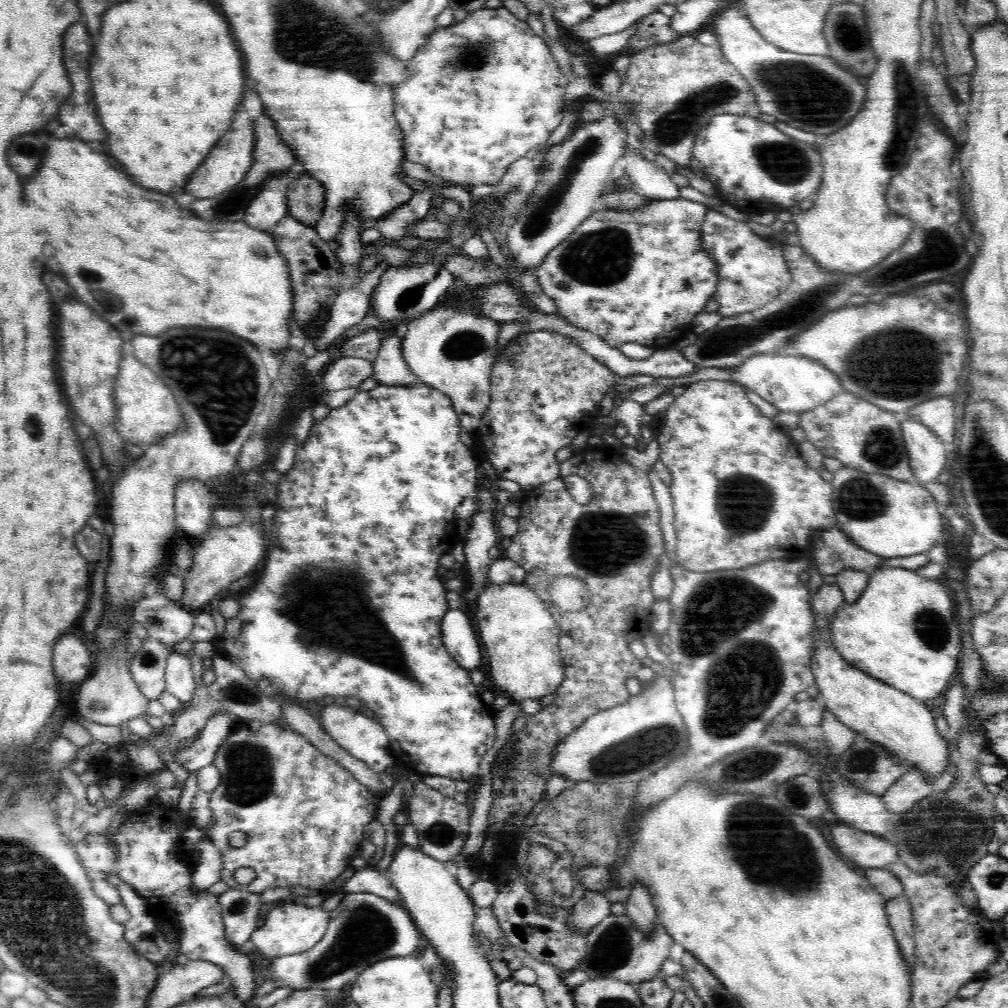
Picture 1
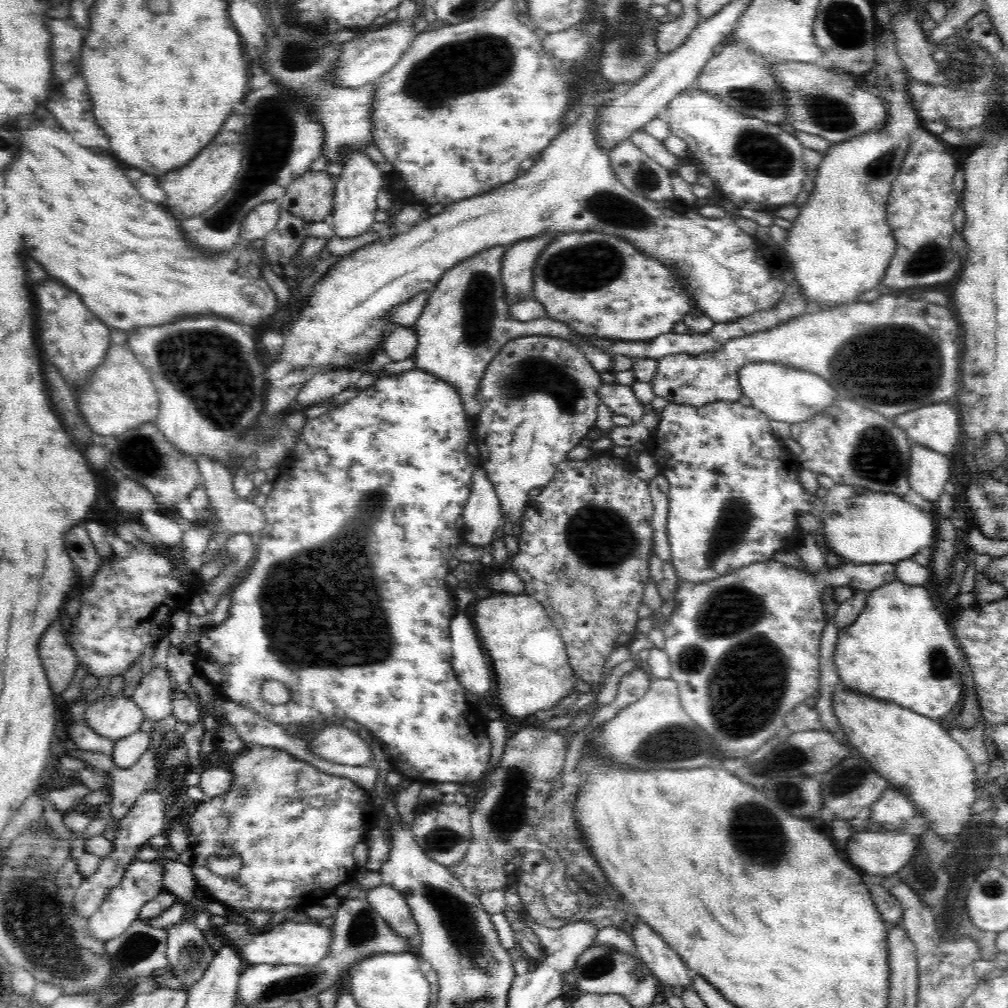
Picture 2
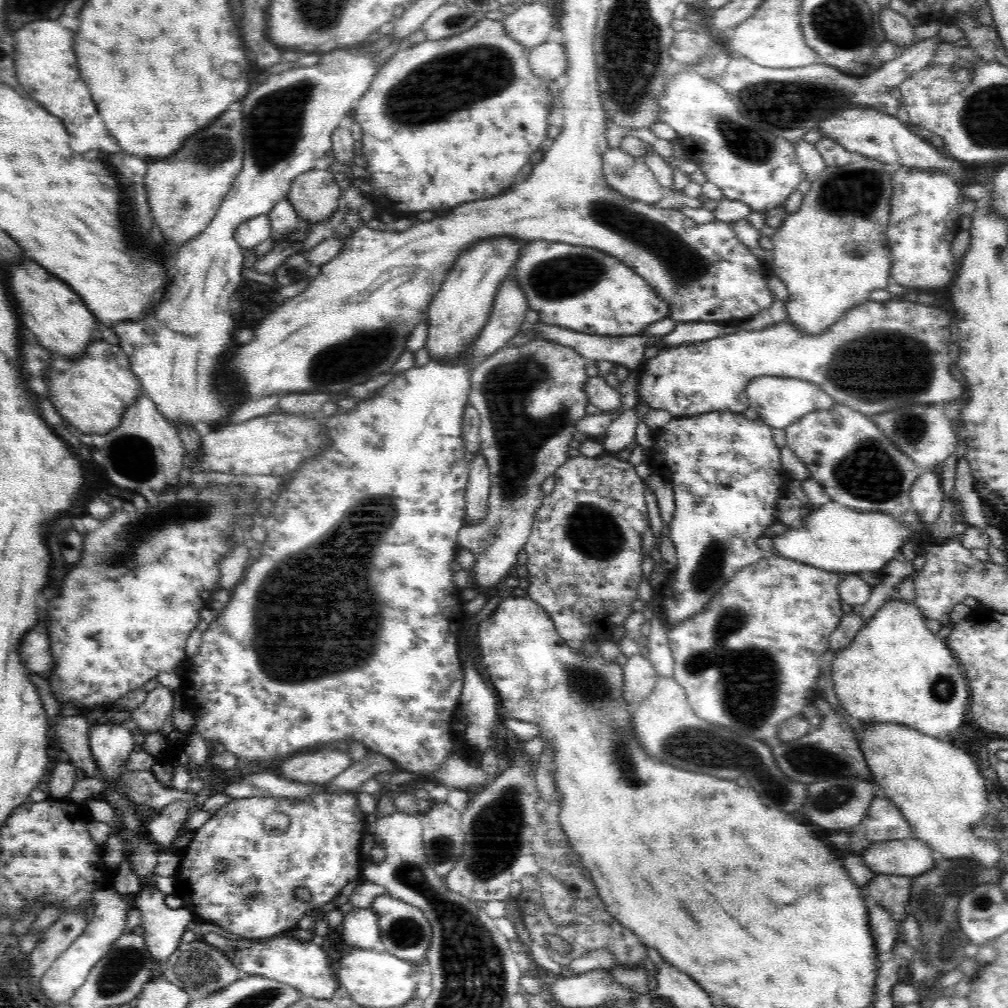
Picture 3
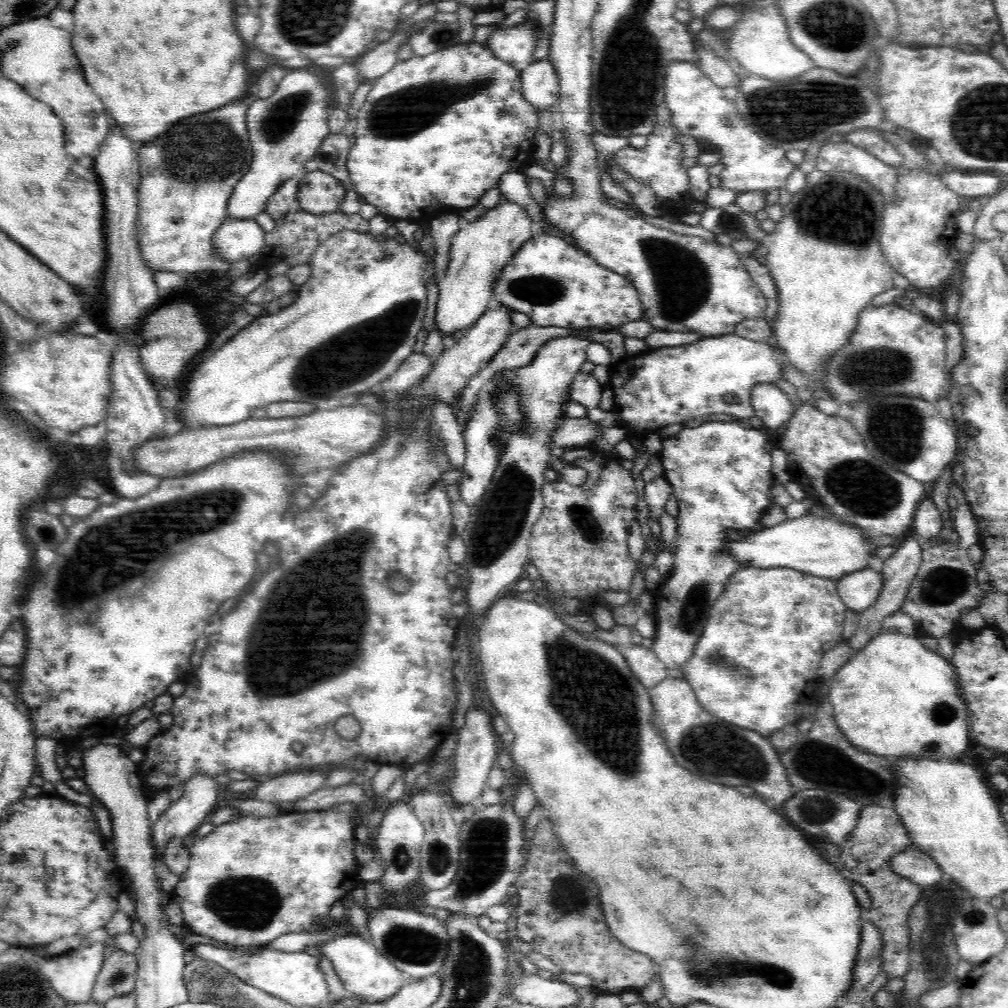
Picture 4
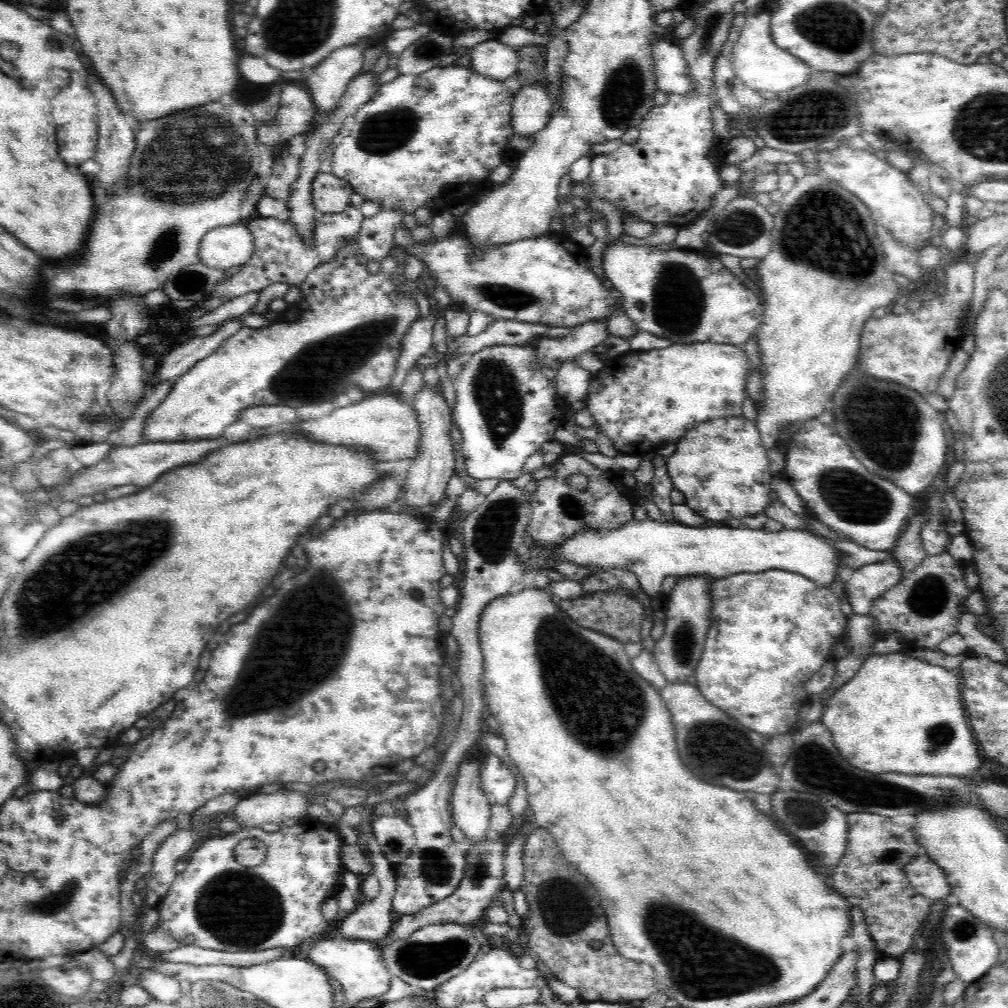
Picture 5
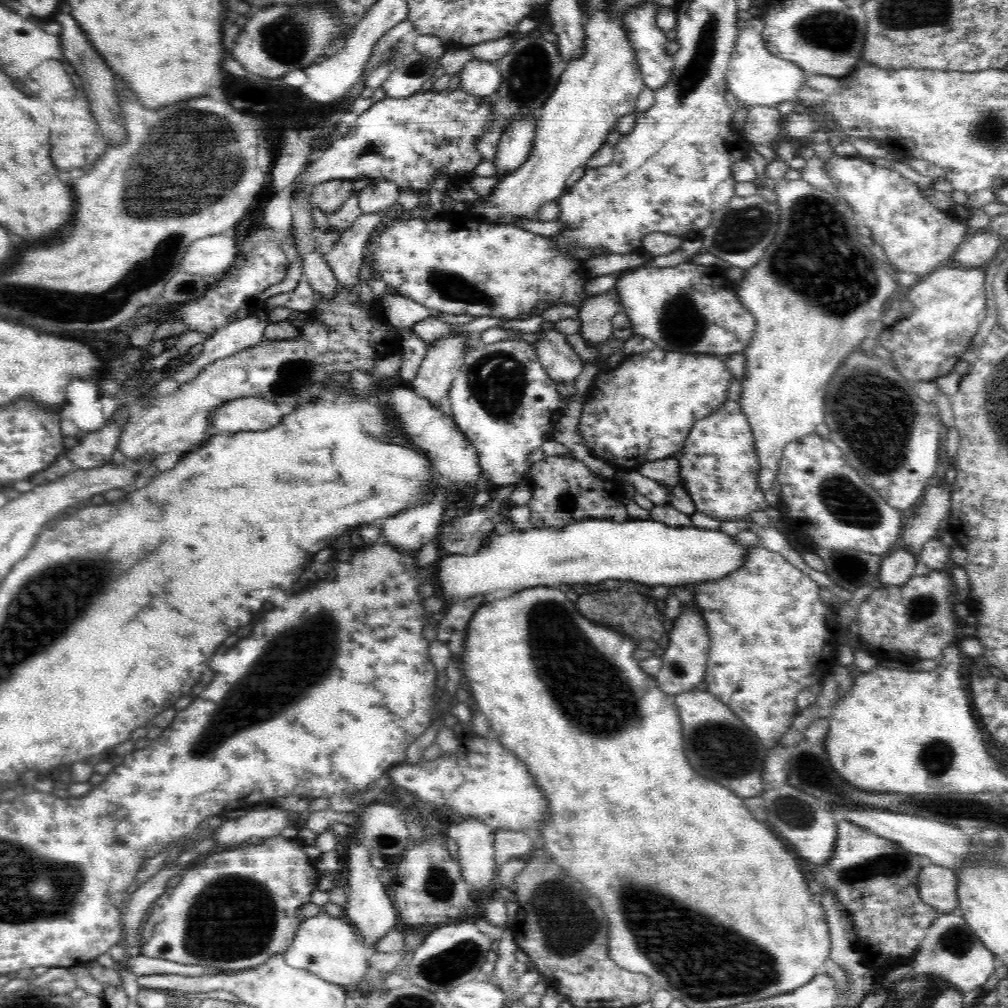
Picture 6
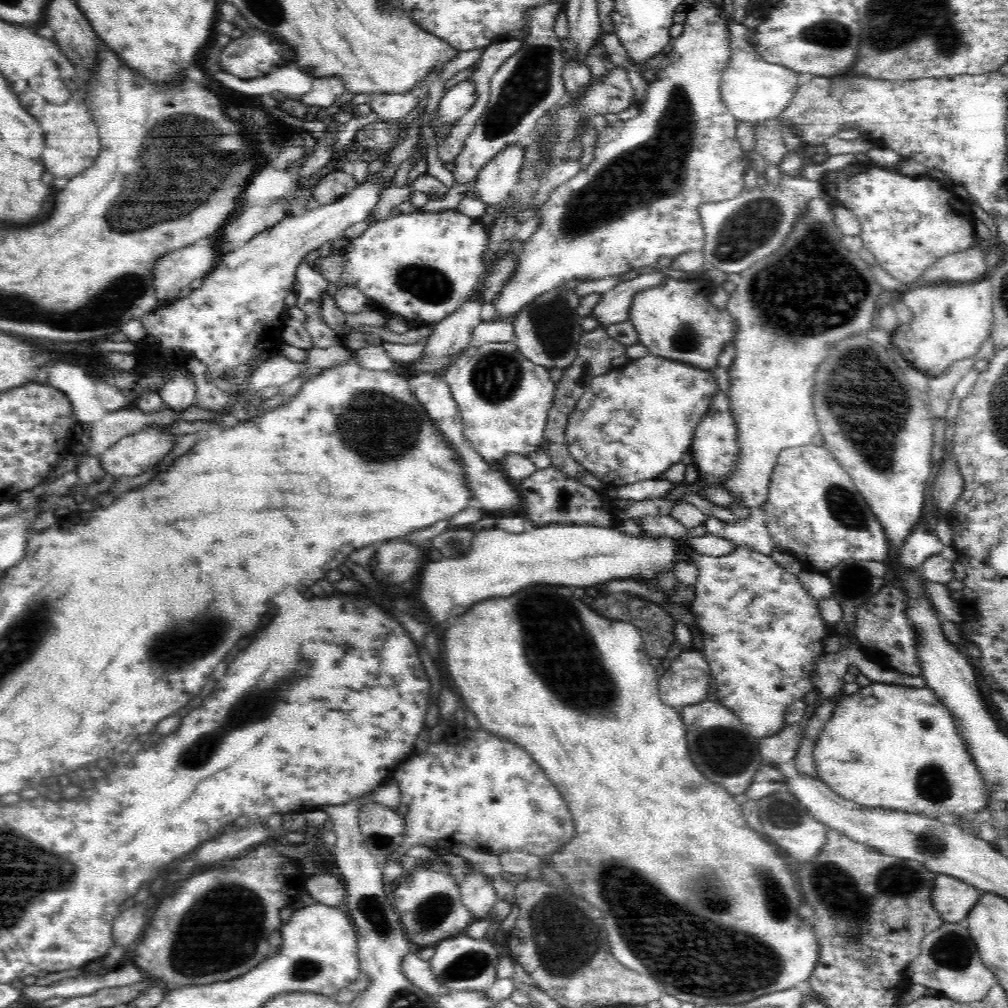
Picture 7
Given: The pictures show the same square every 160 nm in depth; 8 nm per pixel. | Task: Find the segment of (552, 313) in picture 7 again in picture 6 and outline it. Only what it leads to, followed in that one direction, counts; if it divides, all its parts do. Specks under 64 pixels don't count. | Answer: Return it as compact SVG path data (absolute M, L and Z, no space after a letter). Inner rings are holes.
M546 322L534 332L533 349L550 378L572 386L582 372L583 361L568 343L567 334L558 331L553 324Z

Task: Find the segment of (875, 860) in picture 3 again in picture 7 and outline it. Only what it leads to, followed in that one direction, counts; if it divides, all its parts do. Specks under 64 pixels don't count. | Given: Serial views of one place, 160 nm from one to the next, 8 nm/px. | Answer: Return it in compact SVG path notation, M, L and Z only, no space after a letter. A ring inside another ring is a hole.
M936 874L936 890L932 902L945 922L966 921L980 900L982 892L974 885L950 875Z

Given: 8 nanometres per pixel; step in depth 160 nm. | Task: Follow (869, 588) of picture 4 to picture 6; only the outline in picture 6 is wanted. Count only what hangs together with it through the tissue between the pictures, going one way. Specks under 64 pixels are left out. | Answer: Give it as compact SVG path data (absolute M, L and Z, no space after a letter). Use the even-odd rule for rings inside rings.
M904 546L891 551L880 564L876 580L883 586L898 586L908 582L915 574L916 555Z

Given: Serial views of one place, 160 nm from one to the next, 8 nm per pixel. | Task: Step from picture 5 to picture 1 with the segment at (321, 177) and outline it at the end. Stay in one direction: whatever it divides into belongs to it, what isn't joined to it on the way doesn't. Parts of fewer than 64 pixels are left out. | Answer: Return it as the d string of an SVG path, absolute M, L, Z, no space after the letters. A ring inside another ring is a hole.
M301 175L288 186L289 215L310 227L324 212L324 186L310 175Z

